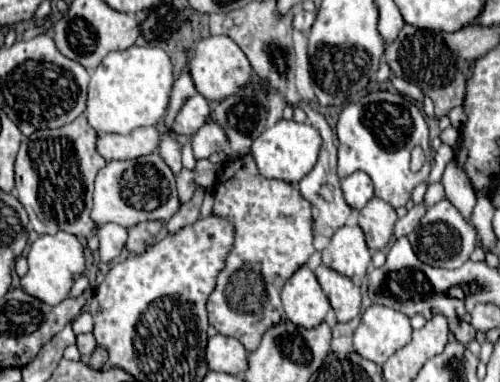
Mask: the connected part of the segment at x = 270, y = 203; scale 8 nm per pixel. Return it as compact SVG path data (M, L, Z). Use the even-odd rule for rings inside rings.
M252 155L234 159L224 167L216 185L214 199L216 199L214 215L224 215L236 225L236 241L232 251L226 257L226 267L218 275L216 287L208 299L210 325L222 335L236 337L246 347L246 351L254 351L260 345L260 339L266 333L266 329L280 323L280 317L282 317L280 291L284 283L314 253L310 203L306 203L306 199L302 199L302 195L298 195L298 191L292 189L286 181L262 177L256 169Z

